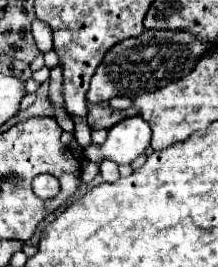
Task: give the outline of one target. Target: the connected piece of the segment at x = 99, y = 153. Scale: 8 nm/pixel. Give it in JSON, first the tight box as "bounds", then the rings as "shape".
{"bounds":[84,117,150,165],"shape":[[[142,117],[122,119],[122,123],[114,125],[108,131],[108,139],[102,147],[96,147],[92,143],[84,151],[94,163],[100,163],[102,159],[110,159],[118,165],[132,163],[150,145],[150,133],[150,125]]]}

